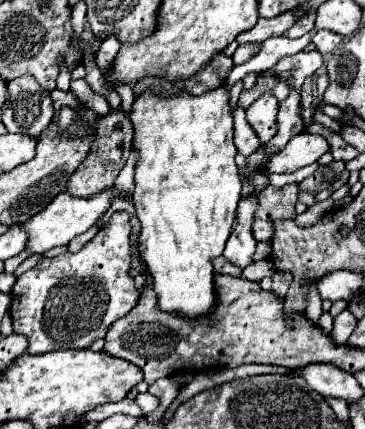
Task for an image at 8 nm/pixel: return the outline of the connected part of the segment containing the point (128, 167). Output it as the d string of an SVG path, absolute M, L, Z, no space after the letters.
M135 147L131 149L131 155L125 163L125 167L121 169L117 181L115 181L115 187L113 189L107 189L95 197L87 197L87 199L75 199L75 197L69 197L67 193L59 193L49 205L47 209L39 211L37 215L33 215L29 221L25 221L21 227L25 229L27 233L27 245L25 249L31 251L31 253L45 253L53 247L59 247L59 245L67 245L73 237L85 233L91 225L95 225L95 221L99 219L101 213L105 213L111 205L111 199L113 197L121 197L121 193L133 193L133 173L135 173L135 165L139 161L139 155L135 151Z

